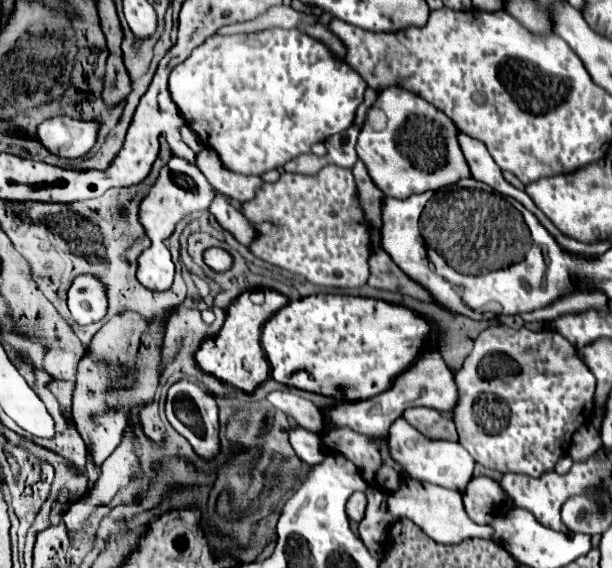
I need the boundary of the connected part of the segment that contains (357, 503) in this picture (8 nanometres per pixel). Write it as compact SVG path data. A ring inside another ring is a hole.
M354 492L348 502L346 502L346 514L350 520L360 522L364 518L364 510L366 510L366 496L364 492Z

